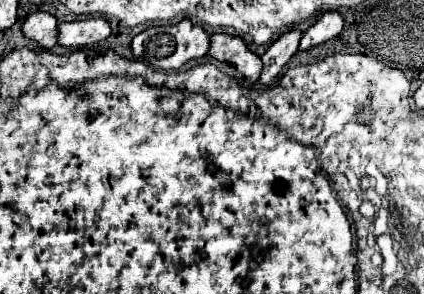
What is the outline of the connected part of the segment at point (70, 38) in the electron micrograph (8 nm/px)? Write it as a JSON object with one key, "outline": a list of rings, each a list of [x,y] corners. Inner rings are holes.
{"outline":[[[84,19],[58,25],[58,45],[64,47],[86,47],[100,43],[110,35],[106,19]]]}

